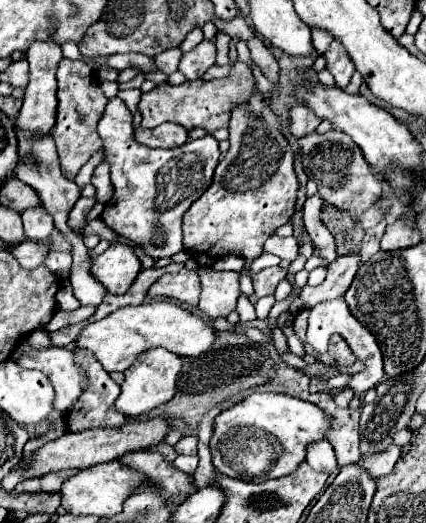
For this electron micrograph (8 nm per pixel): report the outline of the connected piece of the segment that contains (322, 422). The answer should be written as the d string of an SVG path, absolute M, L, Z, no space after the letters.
M251 393L215 417L211 455L219 473L243 481L265 481L293 473L305 461L307 443L319 441L329 429L327 417L309 401L283 393Z

